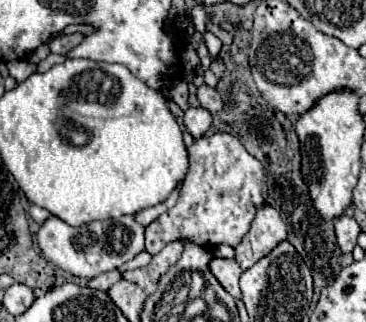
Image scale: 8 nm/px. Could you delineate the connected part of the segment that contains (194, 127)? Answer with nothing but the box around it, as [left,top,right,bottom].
[184,108,212,138]

